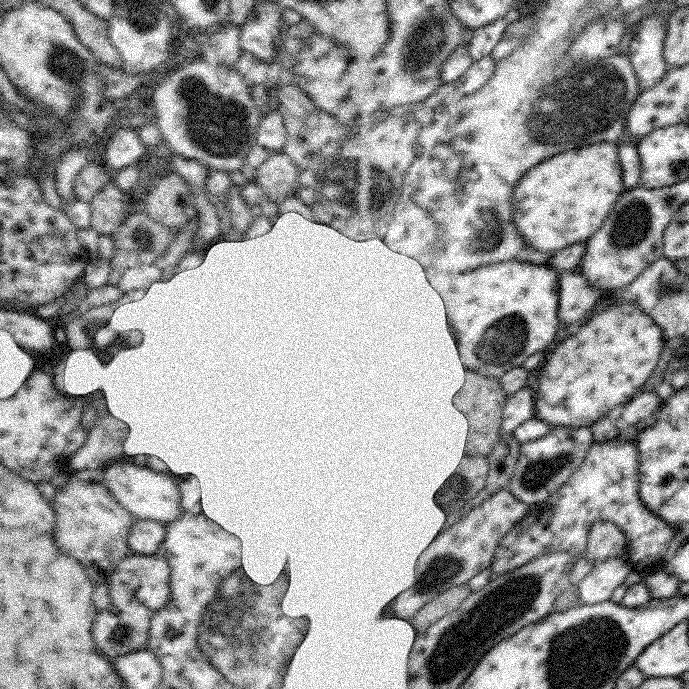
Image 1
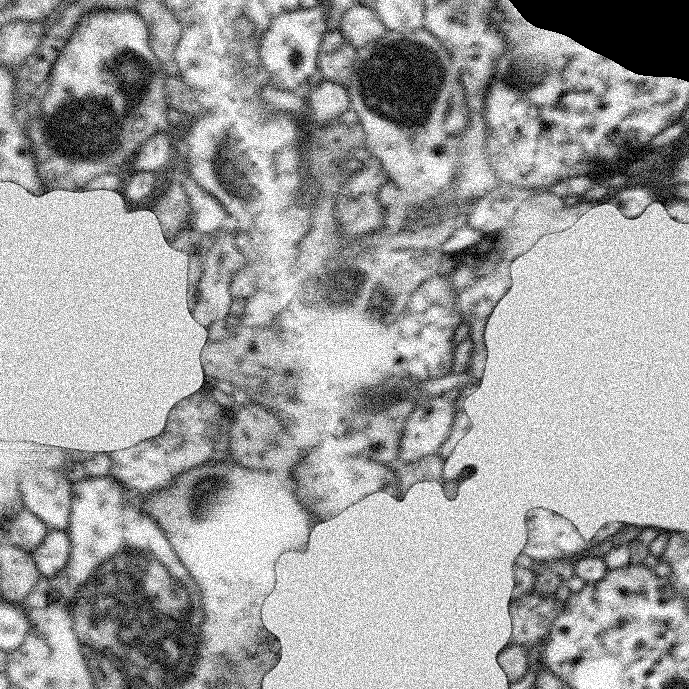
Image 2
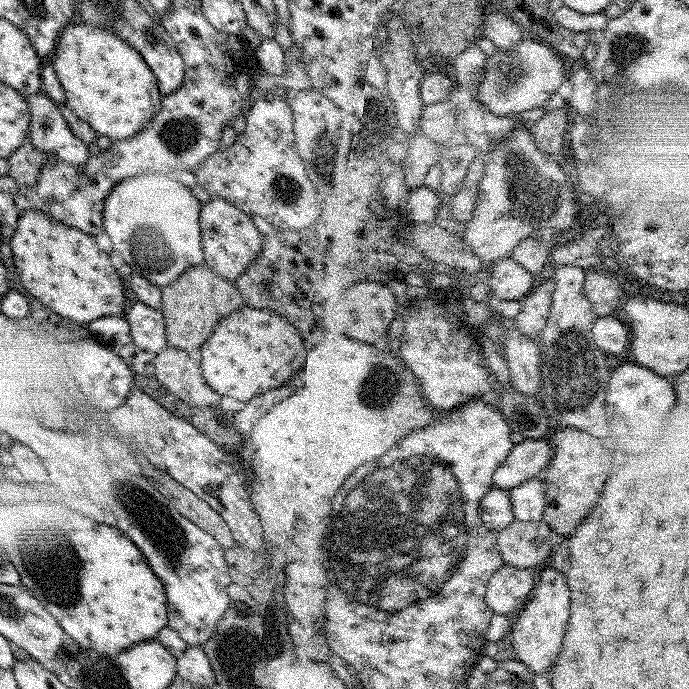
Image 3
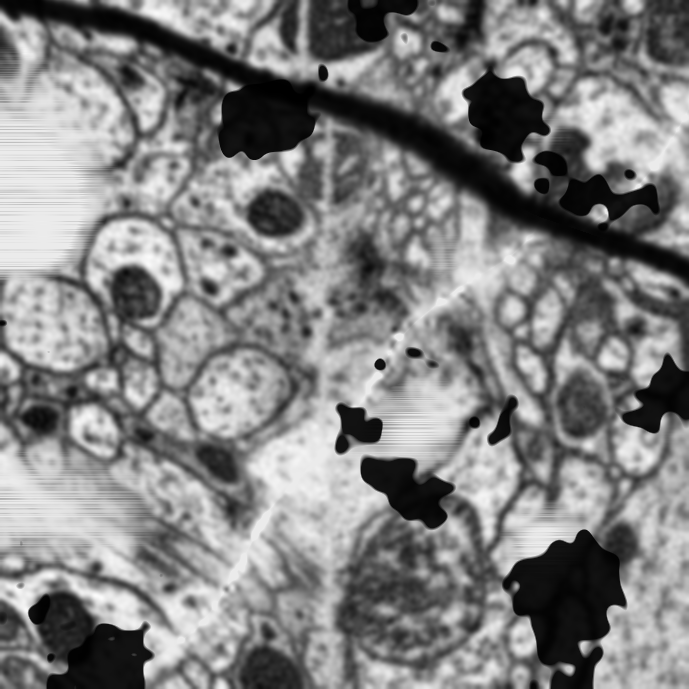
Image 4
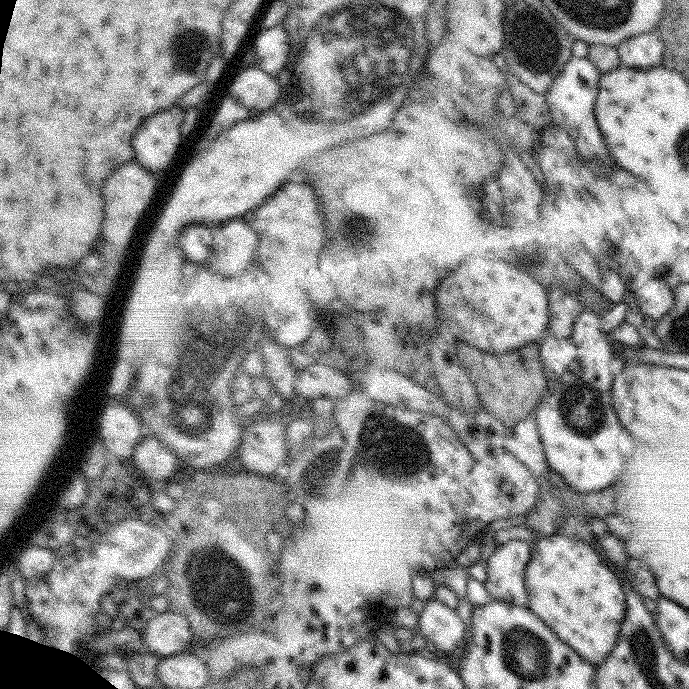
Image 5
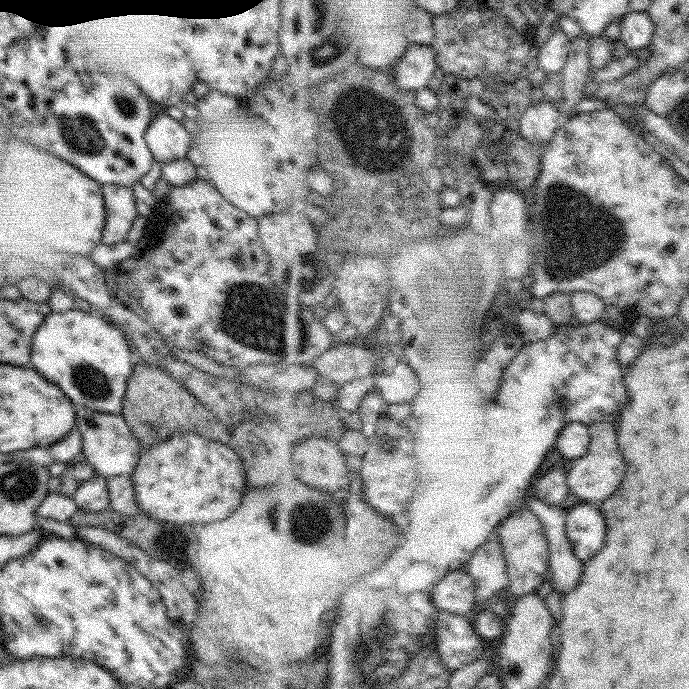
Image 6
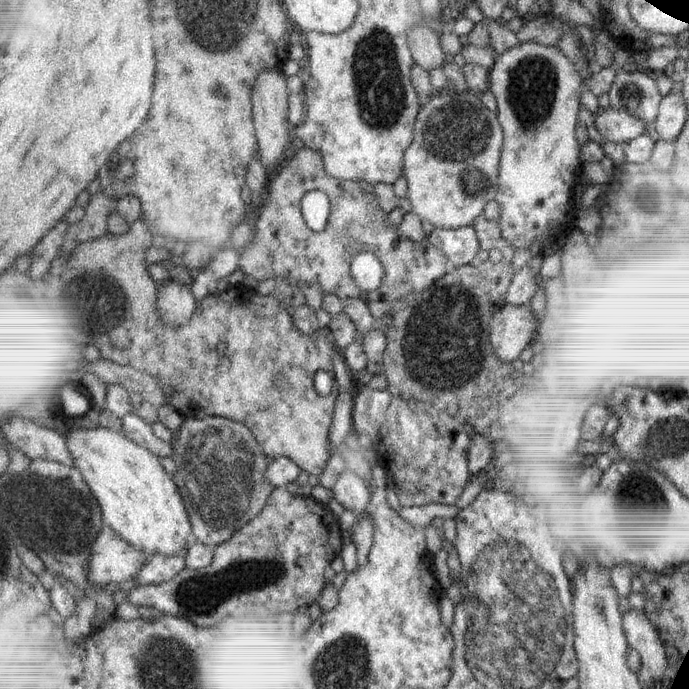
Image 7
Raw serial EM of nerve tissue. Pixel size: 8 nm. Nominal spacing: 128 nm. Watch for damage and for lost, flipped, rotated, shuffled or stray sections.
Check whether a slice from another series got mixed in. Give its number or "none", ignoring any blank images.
7

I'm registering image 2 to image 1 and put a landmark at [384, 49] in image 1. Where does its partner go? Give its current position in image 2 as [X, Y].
[430, 182]

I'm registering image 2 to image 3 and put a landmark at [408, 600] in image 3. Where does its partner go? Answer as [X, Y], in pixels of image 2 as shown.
[92, 676]

